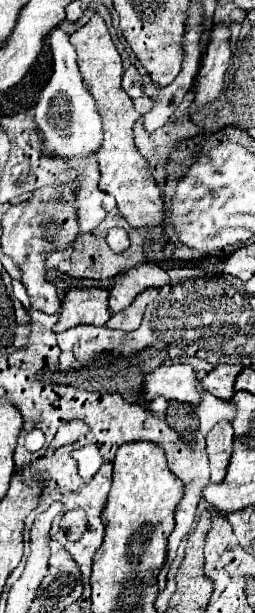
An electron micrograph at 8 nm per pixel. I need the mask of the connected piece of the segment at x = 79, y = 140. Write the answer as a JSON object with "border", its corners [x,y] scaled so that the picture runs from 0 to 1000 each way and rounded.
{"border":[[[212,47],[196,57],[212,116],[157,148],[157,162],[141,168],[141,201],[173,223],[173,250],[227,253],[267,263],[314,263],[353,253],[376,253],[376,243],[400,230],[400,194],[376,181],[369,158],[322,139],[322,126],[298,106],[298,83],[267,64],[267,54],[243,47]]]}

